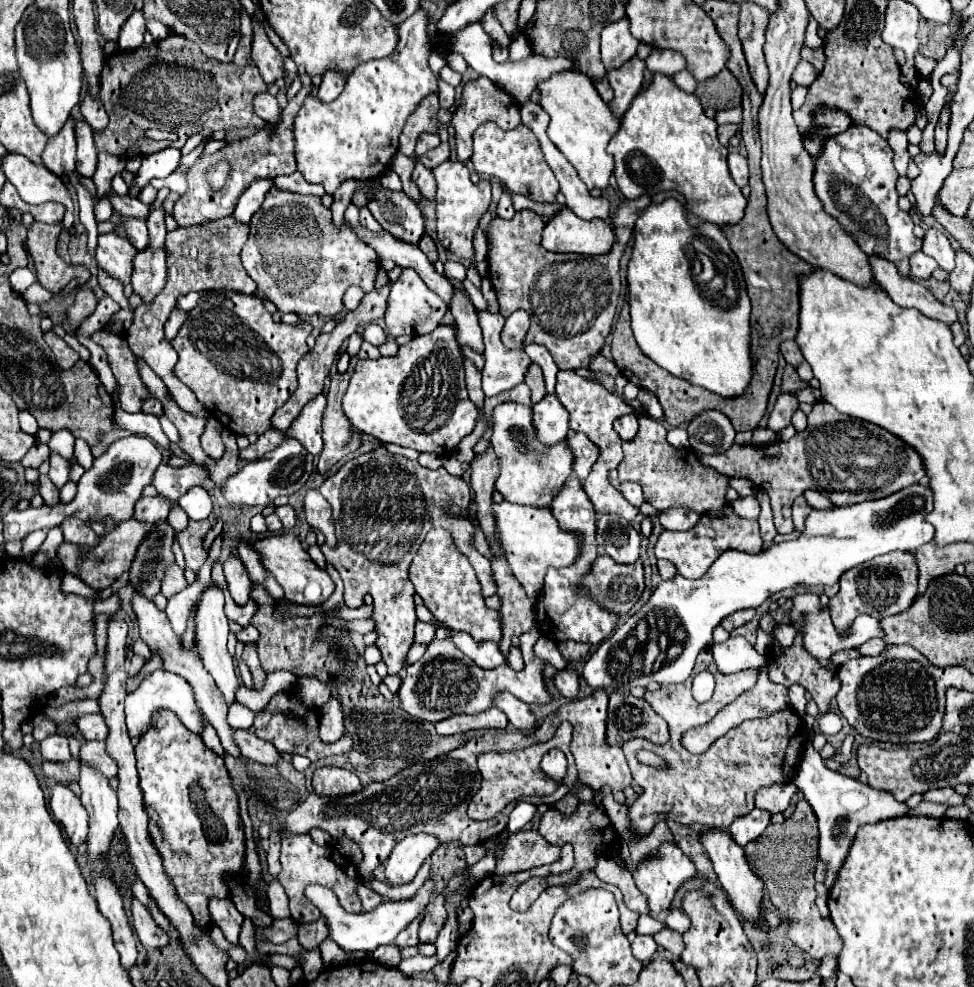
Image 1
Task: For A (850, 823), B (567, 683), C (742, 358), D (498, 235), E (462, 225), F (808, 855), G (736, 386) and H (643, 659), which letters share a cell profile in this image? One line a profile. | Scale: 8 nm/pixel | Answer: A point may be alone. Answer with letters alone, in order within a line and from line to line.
A
B
C G
D
E
F
H

